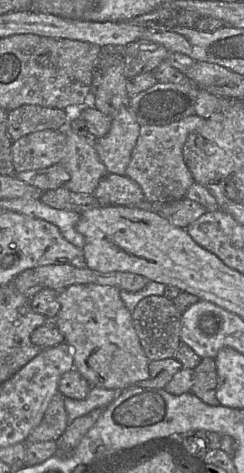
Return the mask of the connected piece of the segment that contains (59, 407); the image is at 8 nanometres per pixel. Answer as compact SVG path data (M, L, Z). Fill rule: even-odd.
M57 393L50 402L41 423L27 437L25 445L51 440L58 441L68 425L64 397Z

